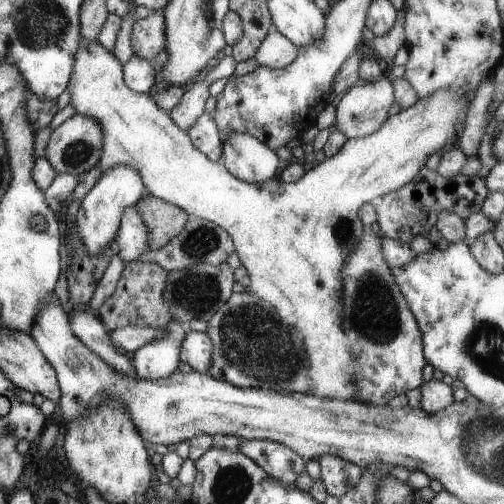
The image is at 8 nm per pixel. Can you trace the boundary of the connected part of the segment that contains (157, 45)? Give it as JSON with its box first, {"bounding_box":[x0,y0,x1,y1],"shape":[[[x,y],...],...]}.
{"bounding_box":[130,11,165,62],"shape":[[[154,11],[145,18],[132,22],[130,45],[139,58],[152,62],[165,46],[165,21],[161,11]]]}

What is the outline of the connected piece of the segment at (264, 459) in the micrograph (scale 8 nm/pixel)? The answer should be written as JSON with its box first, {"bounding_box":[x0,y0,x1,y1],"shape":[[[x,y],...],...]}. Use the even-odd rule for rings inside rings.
{"bounding_box":[238,439,306,485],"shape":[[[265,439],[242,440],[238,451],[253,459],[268,475],[288,485],[294,484],[306,463],[291,447]]]}

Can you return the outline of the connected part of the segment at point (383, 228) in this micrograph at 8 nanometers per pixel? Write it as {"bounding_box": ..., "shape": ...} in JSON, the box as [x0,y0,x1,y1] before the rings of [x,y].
{"bounding_box":[374,166,487,244],"shape":[[[423,166],[407,184],[381,195],[374,202],[376,210],[374,229],[383,237],[407,244],[414,236],[426,237],[442,211],[455,213],[463,220],[479,213],[487,193],[483,177],[464,176],[459,172],[451,178],[445,178]]]}

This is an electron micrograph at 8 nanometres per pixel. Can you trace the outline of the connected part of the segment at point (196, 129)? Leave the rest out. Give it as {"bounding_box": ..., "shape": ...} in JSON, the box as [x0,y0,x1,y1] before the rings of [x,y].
{"bounding_box":[186,113,222,162],"shape":[[[201,113],[192,128],[186,133],[193,142],[193,146],[201,151],[201,154],[213,162],[219,162],[222,158],[222,142],[219,130],[210,113]]]}

